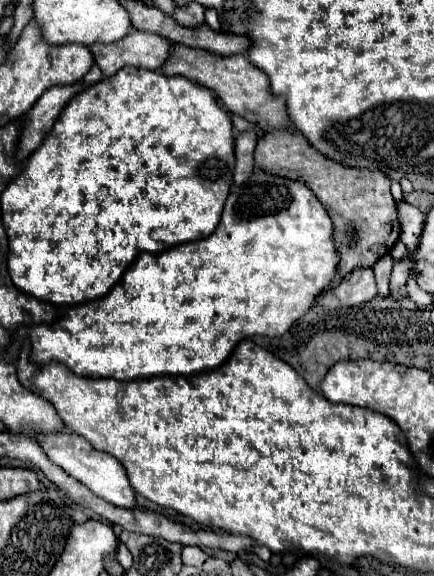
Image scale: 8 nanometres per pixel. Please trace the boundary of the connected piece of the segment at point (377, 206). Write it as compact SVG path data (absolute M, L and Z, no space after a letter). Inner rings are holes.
M274 132L258 140L256 164L270 174L304 180L316 192L322 206L328 210L340 252L338 274L346 276L354 268L374 266L378 258L388 254L400 238L400 222L396 212L396 200L390 194L390 178L380 170L370 168L346 168L332 158L326 158L314 150L300 132ZM352 232L356 232L356 242L350 246Z

